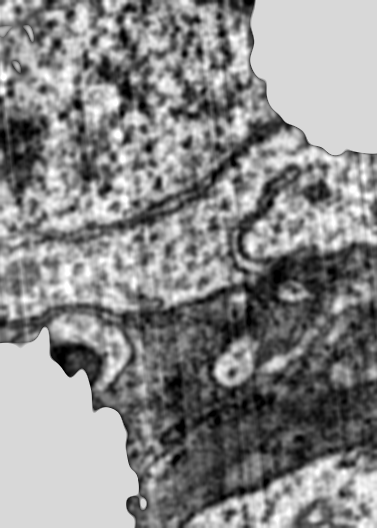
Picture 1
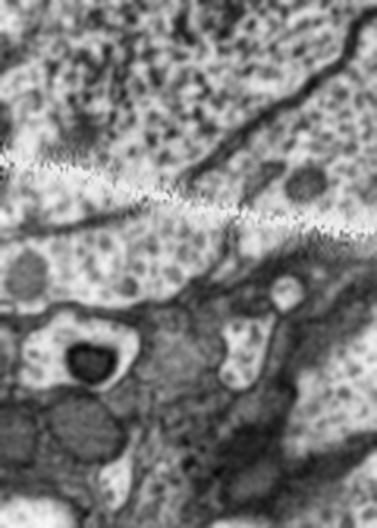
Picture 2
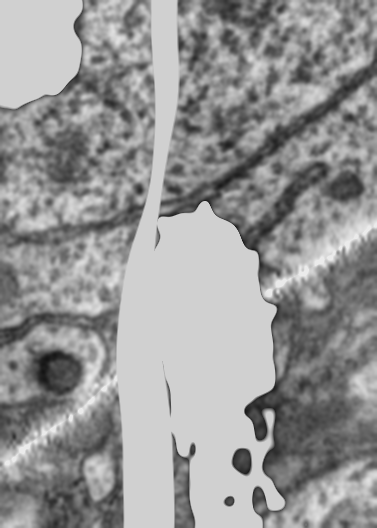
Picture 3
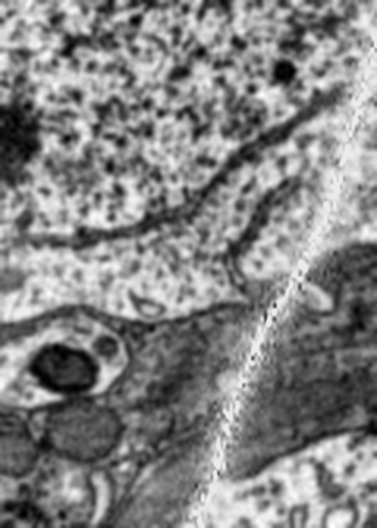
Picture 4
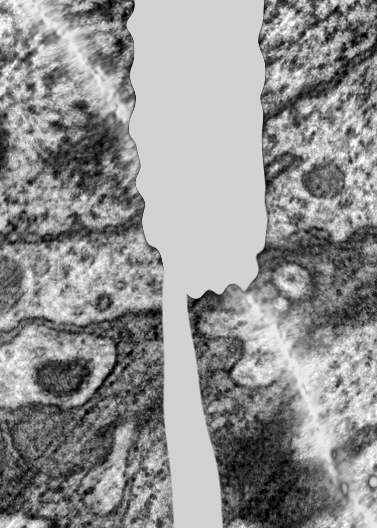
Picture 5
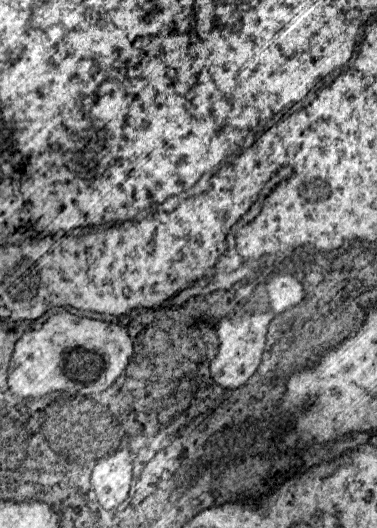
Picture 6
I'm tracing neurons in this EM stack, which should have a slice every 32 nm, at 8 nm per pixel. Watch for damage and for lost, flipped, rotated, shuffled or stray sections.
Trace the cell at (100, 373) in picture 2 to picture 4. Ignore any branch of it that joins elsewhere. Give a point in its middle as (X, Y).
(80, 358)

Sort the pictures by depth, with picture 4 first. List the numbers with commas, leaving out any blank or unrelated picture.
4, 1, 3, 6, 2, 5

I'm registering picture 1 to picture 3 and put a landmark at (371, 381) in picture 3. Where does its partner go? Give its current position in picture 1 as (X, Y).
(350, 370)

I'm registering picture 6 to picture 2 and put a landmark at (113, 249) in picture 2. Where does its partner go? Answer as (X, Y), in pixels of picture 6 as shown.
(110, 254)

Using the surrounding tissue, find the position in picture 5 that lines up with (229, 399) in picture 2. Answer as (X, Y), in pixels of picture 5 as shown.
(245, 397)

